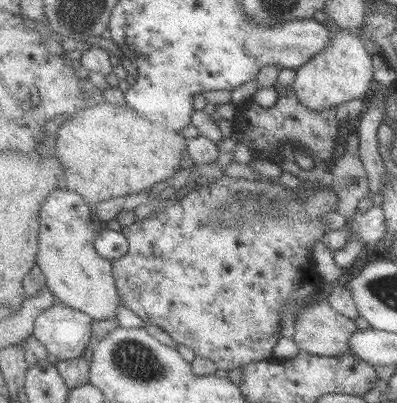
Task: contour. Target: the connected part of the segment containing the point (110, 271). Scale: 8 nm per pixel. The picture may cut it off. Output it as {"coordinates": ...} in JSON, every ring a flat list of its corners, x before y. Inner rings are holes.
{"coordinates":[[67,188,54,190,40,212,38,266,59,302,81,310,95,320,114,321,122,297,118,292,113,261,103,258,96,250,100,232,93,222,93,214,94,206,82,194]]}

